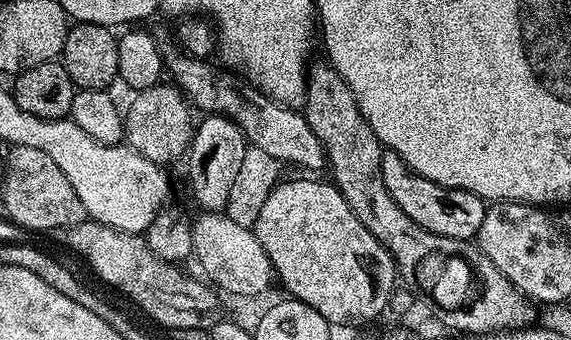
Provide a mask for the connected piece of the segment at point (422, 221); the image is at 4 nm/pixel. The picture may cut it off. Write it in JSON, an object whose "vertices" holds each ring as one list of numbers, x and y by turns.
{"vertices":[[388,151,381,154,383,167,383,183,387,183,387,191,391,191,391,199,403,207,407,219,411,219,419,227,431,231,435,235,443,235,447,239,459,239,472,242,477,236,479,227,483,227,483,215,487,203,479,195,462,189,443,187,439,183,431,183,431,179,423,179,399,155]]}

